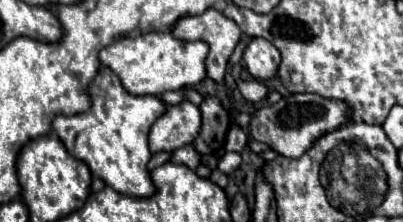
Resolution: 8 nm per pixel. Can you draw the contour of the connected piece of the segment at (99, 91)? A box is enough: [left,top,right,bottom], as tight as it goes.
[52,68,166,198]

